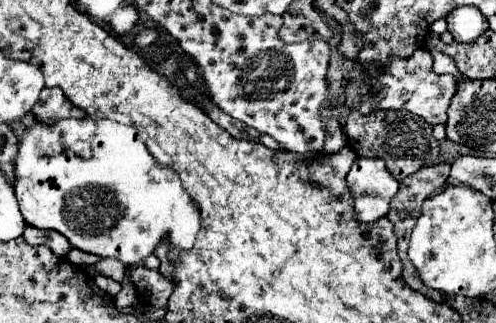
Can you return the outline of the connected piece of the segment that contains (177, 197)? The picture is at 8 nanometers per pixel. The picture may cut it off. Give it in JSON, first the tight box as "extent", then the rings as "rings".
{"extent":[16,119,200,265],"rings":[[[60,119],[54,127],[38,123],[28,129],[18,141],[16,199],[22,217],[38,229],[54,229],[62,233],[72,247],[100,257],[116,257],[124,265],[140,263],[152,255],[158,241],[170,235],[170,243],[180,249],[194,245],[200,231],[200,213],[188,193],[182,189],[178,175],[172,169],[160,167],[148,153],[138,131],[110,119]]]}

